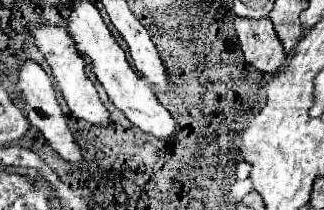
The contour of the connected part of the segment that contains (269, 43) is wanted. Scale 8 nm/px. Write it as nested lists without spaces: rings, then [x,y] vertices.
[[[236,18],[234,26],[238,32],[238,40],[242,44],[246,62],[254,64],[262,72],[276,74],[286,60],[286,52],[270,20],[268,18],[260,18],[260,20]]]

